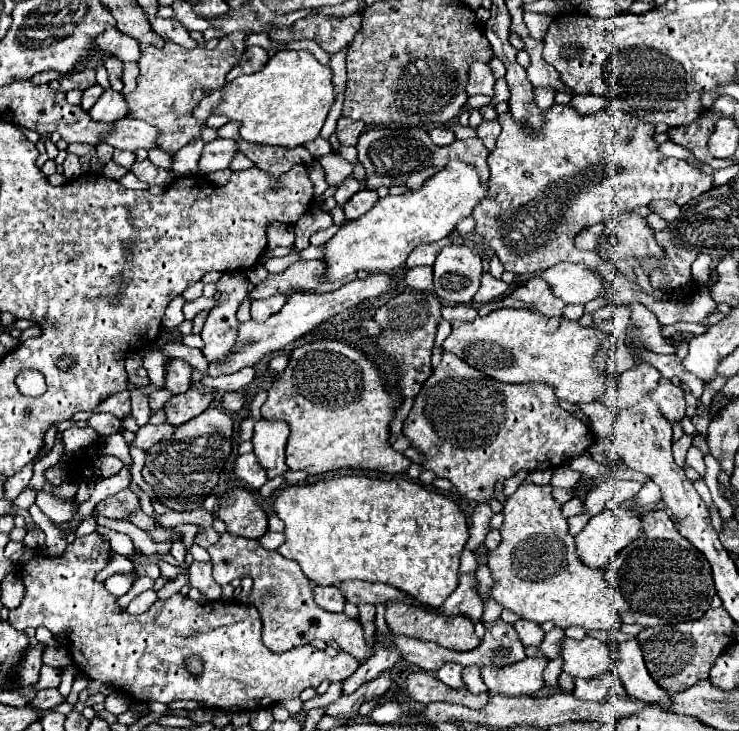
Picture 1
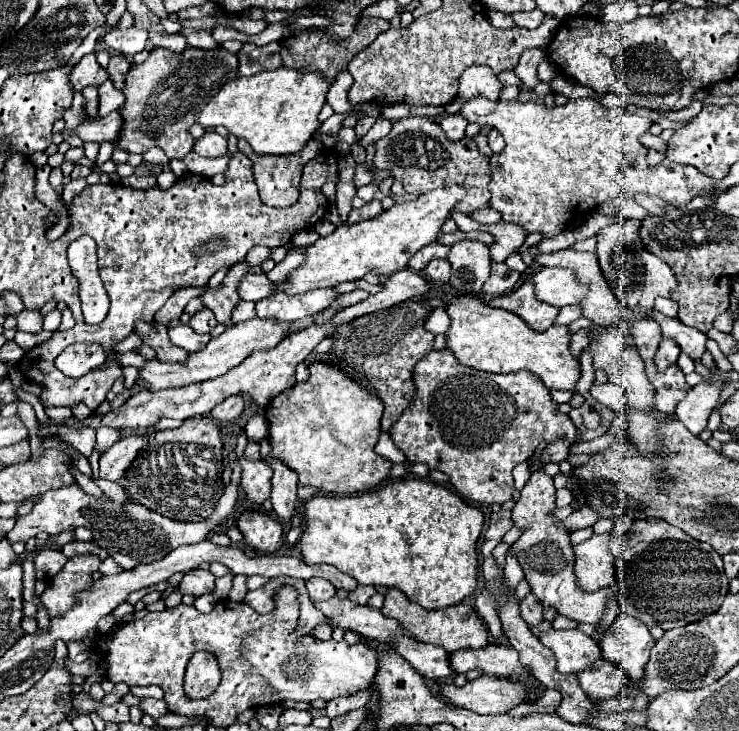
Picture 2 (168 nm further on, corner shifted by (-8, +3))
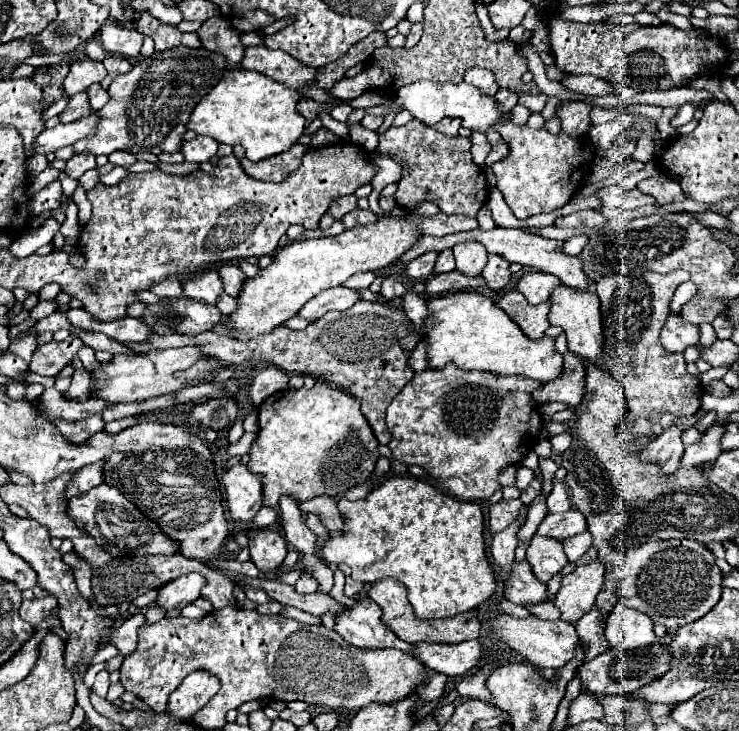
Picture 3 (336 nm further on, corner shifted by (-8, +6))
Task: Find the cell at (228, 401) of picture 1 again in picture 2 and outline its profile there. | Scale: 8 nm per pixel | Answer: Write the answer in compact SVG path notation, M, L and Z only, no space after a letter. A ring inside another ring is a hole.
M232 395L228 399L224 399L222 403L218 403L212 411L210 411L210 417L214 419L216 425L222 425L222 423L230 423L230 421L236 421L244 411L244 399L242 395Z

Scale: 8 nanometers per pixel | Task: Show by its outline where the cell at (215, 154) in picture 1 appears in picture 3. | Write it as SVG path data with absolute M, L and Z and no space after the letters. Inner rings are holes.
M196 136L194 140L188 140L182 144L182 154L186 162L208 162L212 156L216 156L218 142L210 136Z

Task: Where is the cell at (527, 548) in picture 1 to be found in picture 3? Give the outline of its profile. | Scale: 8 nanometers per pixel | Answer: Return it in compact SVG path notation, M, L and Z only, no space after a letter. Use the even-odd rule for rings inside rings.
M538 534L532 536L530 546L526 548L526 560L534 576L544 584L568 564L562 542L546 540L546 536L538 536Z

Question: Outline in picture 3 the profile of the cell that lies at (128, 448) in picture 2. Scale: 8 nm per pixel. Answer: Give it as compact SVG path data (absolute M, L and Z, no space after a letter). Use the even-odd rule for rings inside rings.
M88 464L86 468L80 468L74 480L70 480L70 484L66 486L66 498L84 494L98 484L102 484L102 464Z

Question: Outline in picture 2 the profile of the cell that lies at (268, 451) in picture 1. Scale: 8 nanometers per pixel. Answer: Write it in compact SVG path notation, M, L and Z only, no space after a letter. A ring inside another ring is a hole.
M264 439L260 443L260 453L262 459L268 461L268 465L274 469L274 477L272 477L272 495L270 501L274 505L274 513L284 519L290 521L296 513L296 491L298 491L298 475L294 475L294 471L288 471L288 467L284 463L278 463L276 459L270 461L268 459L268 439Z

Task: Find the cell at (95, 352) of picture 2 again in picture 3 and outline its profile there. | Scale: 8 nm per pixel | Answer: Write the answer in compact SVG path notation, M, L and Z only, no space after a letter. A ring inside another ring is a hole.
M68 336L62 342L48 342L34 350L30 370L40 376L58 376L66 364L72 362L76 352L82 348L82 340Z

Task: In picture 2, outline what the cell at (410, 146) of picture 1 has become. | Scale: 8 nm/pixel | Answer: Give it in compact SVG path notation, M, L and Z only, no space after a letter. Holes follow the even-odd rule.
M406 117L392 125L392 131L376 141L374 165L380 169L392 171L394 179L402 181L406 193L428 193L438 187L462 185L466 195L456 203L456 211L464 215L472 215L474 211L490 207L490 165L476 147L474 139L450 141L442 127L428 117Z

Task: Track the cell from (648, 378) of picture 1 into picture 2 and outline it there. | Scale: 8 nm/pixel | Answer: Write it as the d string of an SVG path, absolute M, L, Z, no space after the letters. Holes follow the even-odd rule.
M662 339L660 349L656 351L654 363L656 363L656 367L658 367L658 369L662 369L662 371L664 371L664 369L666 369L666 367L670 367L672 363L676 363L678 355L680 355L680 347L678 347L678 343L676 343L676 341L672 341L672 339Z

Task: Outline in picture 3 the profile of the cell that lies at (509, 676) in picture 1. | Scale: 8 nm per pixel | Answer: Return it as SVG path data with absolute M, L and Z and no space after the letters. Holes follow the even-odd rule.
M478 640L460 644L418 644L414 648L418 660L428 668L442 672L446 676L462 676L478 664L484 656L484 646Z

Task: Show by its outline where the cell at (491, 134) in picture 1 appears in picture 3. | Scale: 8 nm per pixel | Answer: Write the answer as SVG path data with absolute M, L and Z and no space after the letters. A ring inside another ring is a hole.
M490 128L490 130L486 132L486 136L488 136L488 142L490 142L490 146L492 146L492 150L490 150L488 158L486 158L486 164L490 166L490 164L502 160L502 158L508 154L508 144L504 142L504 138L502 138L494 128Z

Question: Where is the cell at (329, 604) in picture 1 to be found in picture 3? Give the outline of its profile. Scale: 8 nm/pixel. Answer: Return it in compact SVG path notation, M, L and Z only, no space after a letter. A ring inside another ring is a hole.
M302 572L300 580L296 582L294 586L300 594L312 594L312 592L318 592L318 582L314 580L314 576L310 576L308 572Z

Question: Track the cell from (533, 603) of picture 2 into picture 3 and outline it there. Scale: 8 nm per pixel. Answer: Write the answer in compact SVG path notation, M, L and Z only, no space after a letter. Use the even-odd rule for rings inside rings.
M514 562L510 574L510 588L506 590L506 600L520 606L534 606L546 600L546 584L536 580L528 562Z

